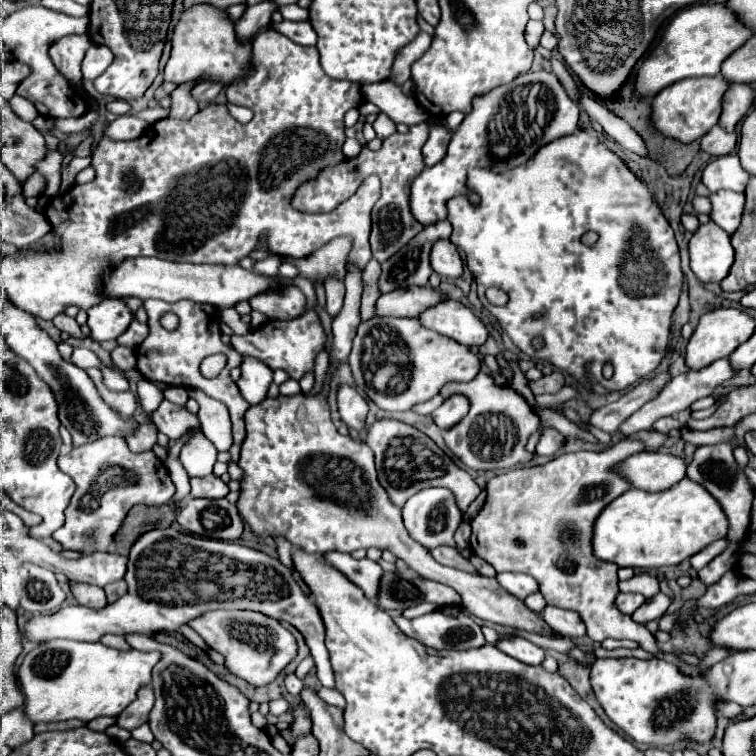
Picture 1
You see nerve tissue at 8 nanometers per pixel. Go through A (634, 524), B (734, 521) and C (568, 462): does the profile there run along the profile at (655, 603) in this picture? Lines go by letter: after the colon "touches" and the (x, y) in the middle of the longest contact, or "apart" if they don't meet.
A: apart
B: apart
C: touches (637, 620)

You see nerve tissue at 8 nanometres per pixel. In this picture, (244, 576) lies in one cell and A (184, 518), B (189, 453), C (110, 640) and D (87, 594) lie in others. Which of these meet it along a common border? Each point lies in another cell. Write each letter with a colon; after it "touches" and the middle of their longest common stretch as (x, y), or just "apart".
A: touches (203, 536)
B: apart
C: touches (110, 633)
D: touches (92, 608)

